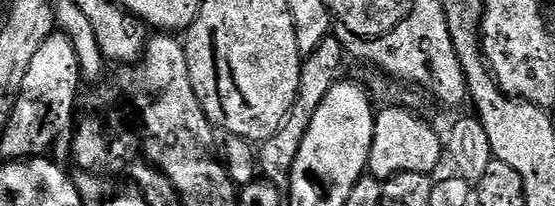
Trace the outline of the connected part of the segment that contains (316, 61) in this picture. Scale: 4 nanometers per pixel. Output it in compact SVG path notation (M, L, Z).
M328 36L314 52L303 58L299 91L295 97L293 108L288 112L287 119L281 124L279 131L269 140L261 143L257 150L258 173L266 181L272 182L274 186L283 188L290 183L293 160L297 160L301 140L305 140L305 132L309 132L313 112L317 112L317 108L321 108L321 100L325 100L325 96L329 96L329 92L335 87L336 81L340 77L339 69L342 66L343 46L335 39L335 36Z

